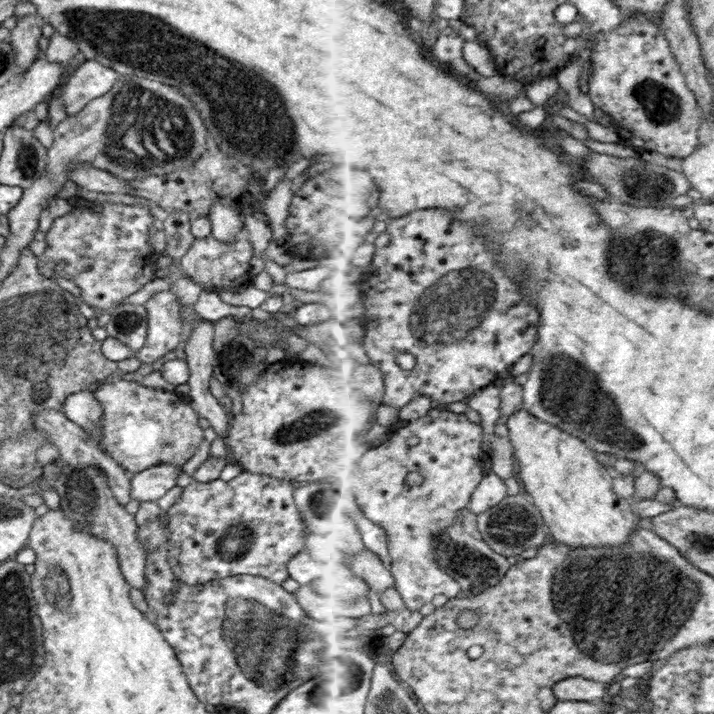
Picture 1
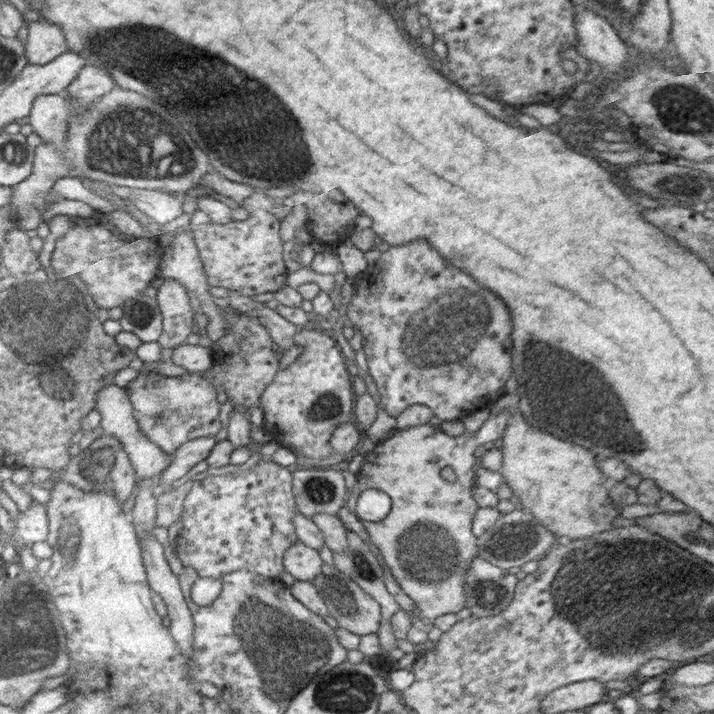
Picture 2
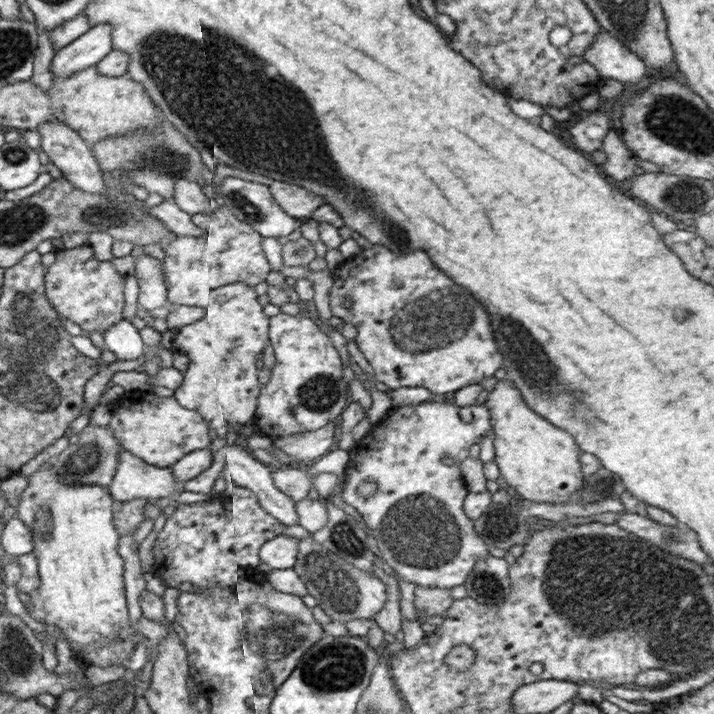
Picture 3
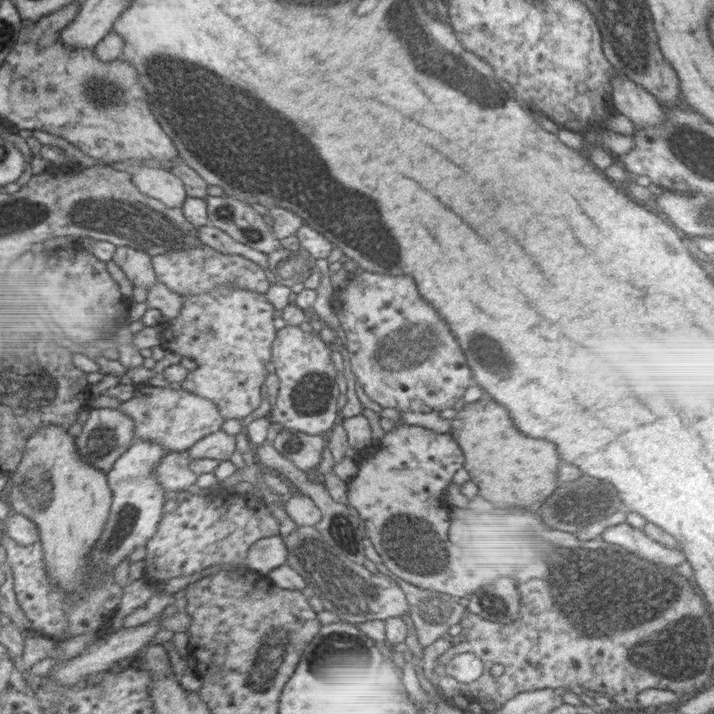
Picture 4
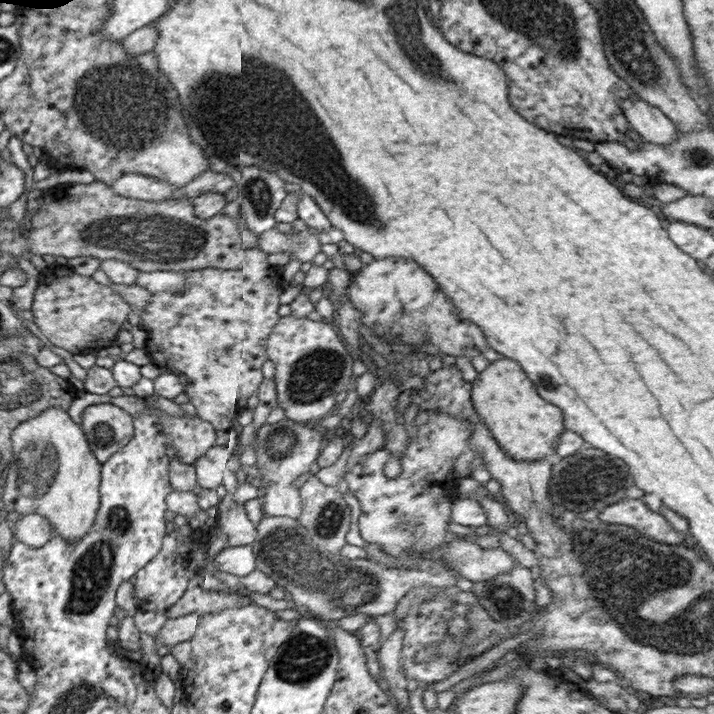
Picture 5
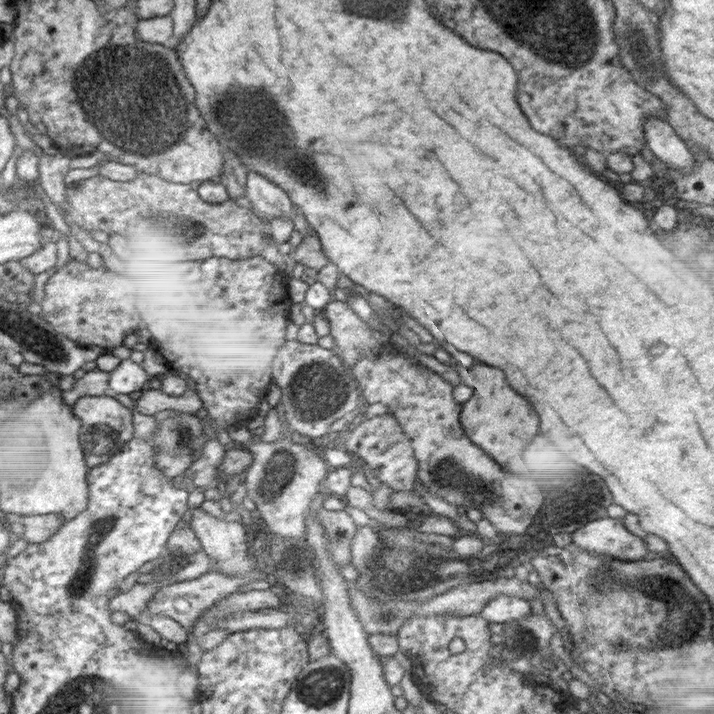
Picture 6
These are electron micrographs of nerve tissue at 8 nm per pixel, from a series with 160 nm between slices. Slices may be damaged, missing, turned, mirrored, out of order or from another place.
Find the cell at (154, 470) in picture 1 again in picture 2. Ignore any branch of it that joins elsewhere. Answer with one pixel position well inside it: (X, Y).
(190, 454)

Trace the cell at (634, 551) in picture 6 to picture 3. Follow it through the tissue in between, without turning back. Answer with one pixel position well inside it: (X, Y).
(682, 542)

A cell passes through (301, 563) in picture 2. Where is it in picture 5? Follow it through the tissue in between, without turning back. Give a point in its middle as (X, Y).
(241, 560)

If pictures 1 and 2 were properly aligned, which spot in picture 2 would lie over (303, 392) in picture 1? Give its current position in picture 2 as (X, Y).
(313, 380)

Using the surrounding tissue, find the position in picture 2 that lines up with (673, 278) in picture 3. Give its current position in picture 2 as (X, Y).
(686, 266)

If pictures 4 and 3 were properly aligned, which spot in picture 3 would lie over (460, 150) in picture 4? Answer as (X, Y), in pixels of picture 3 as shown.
(457, 150)

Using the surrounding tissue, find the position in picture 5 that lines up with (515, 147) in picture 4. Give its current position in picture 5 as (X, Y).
(508, 146)

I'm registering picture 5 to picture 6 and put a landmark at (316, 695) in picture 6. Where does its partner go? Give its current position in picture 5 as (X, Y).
(291, 677)

